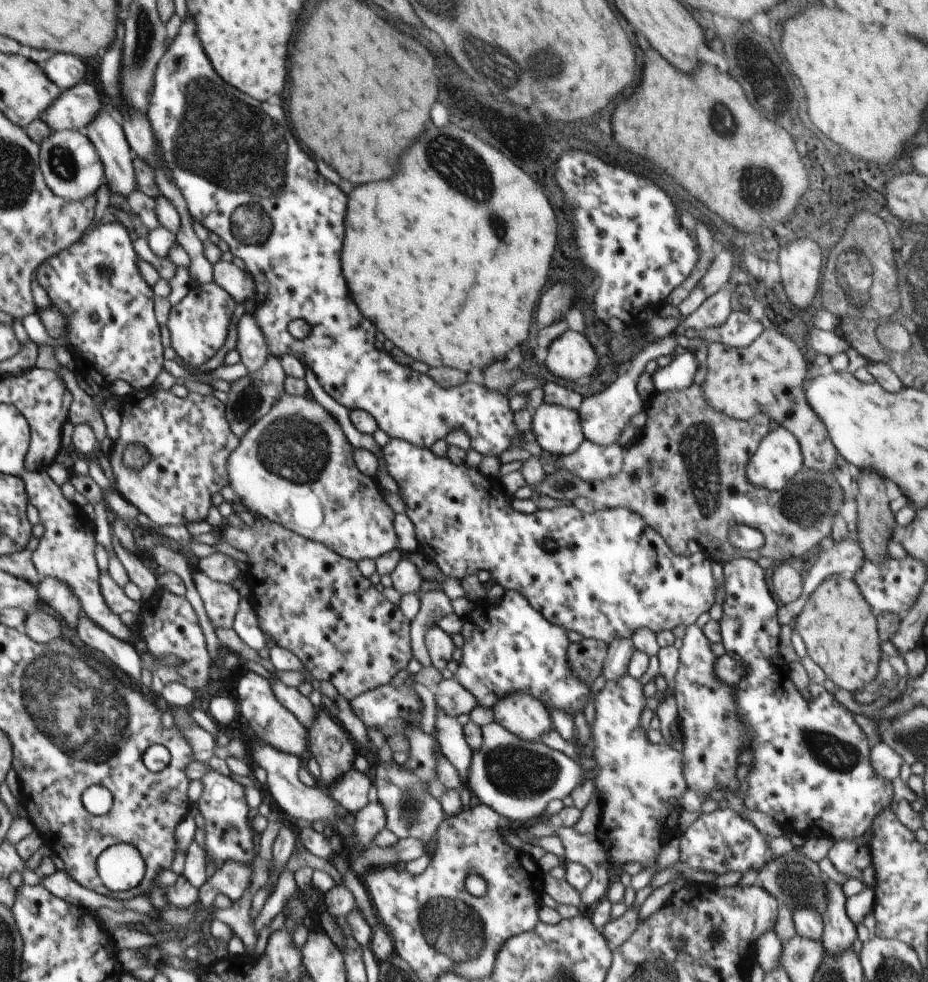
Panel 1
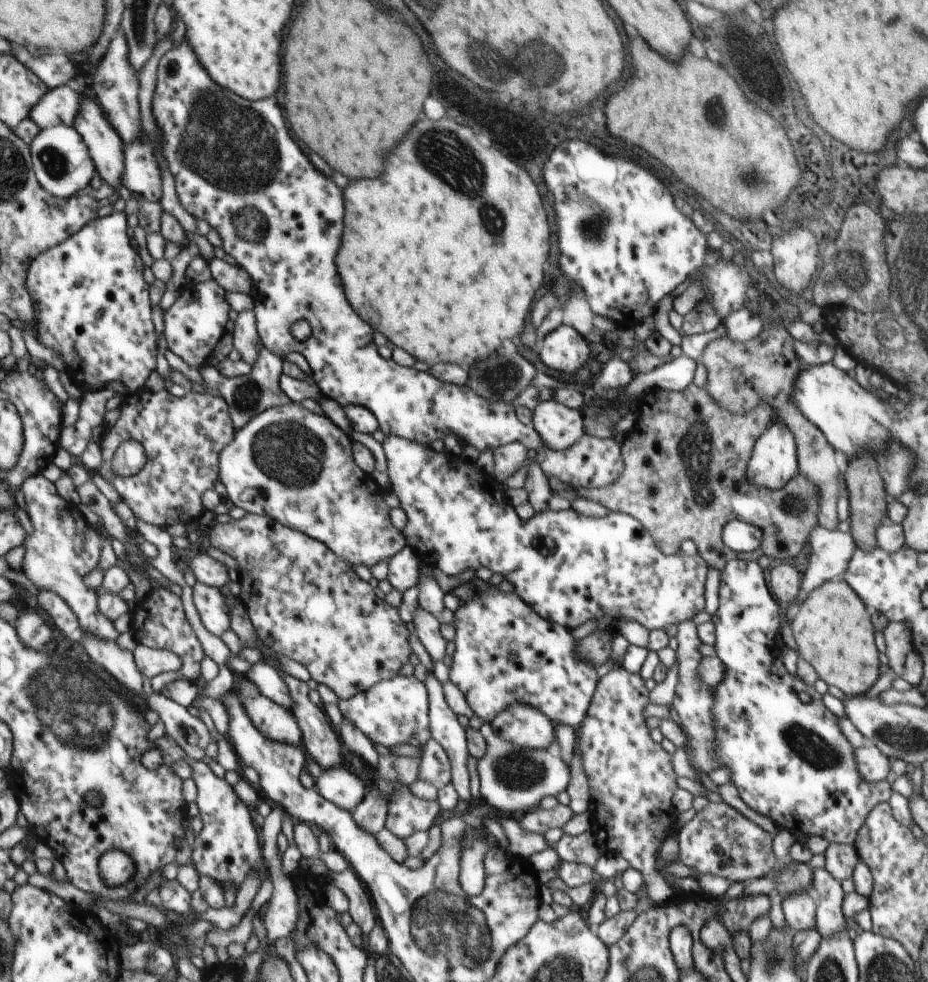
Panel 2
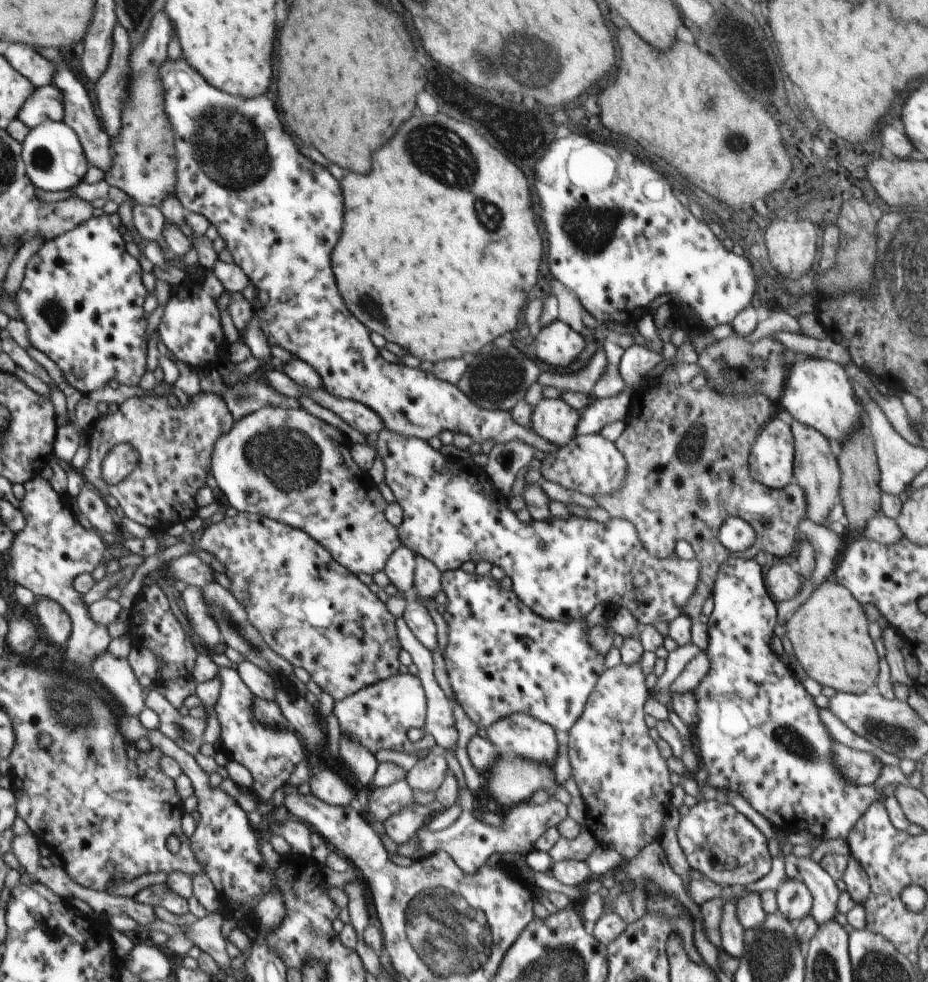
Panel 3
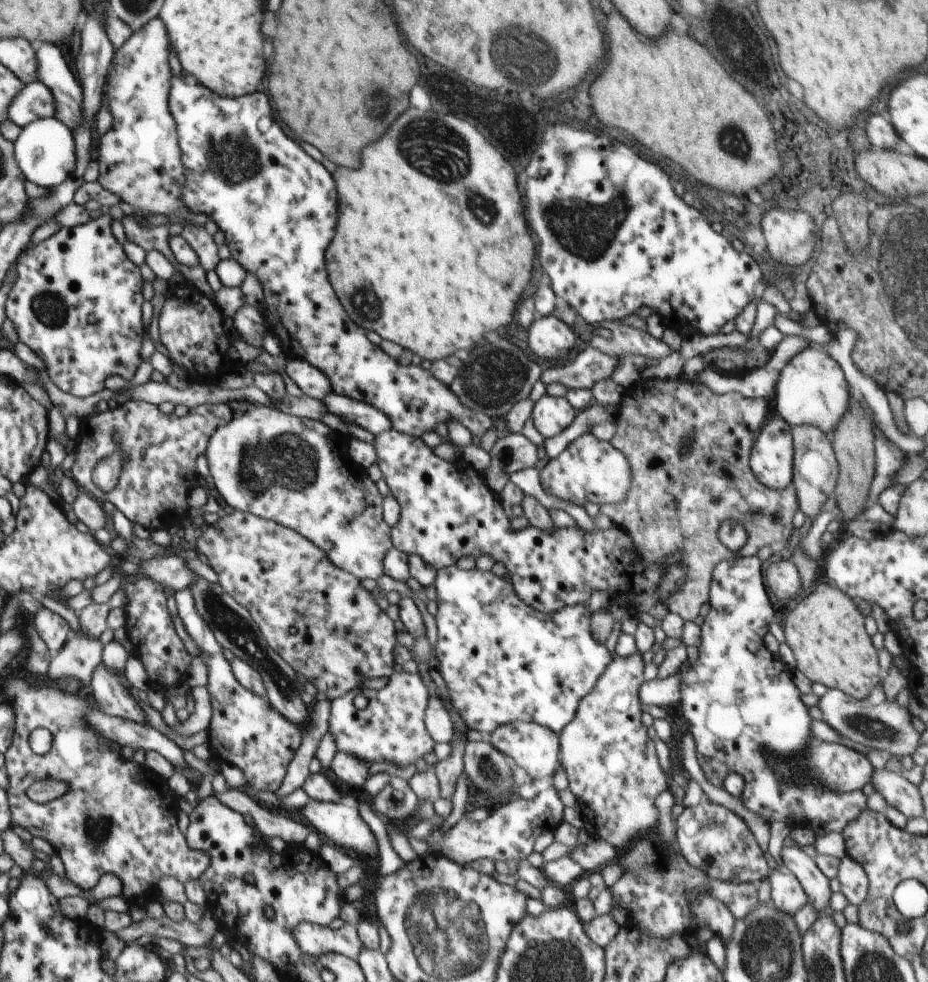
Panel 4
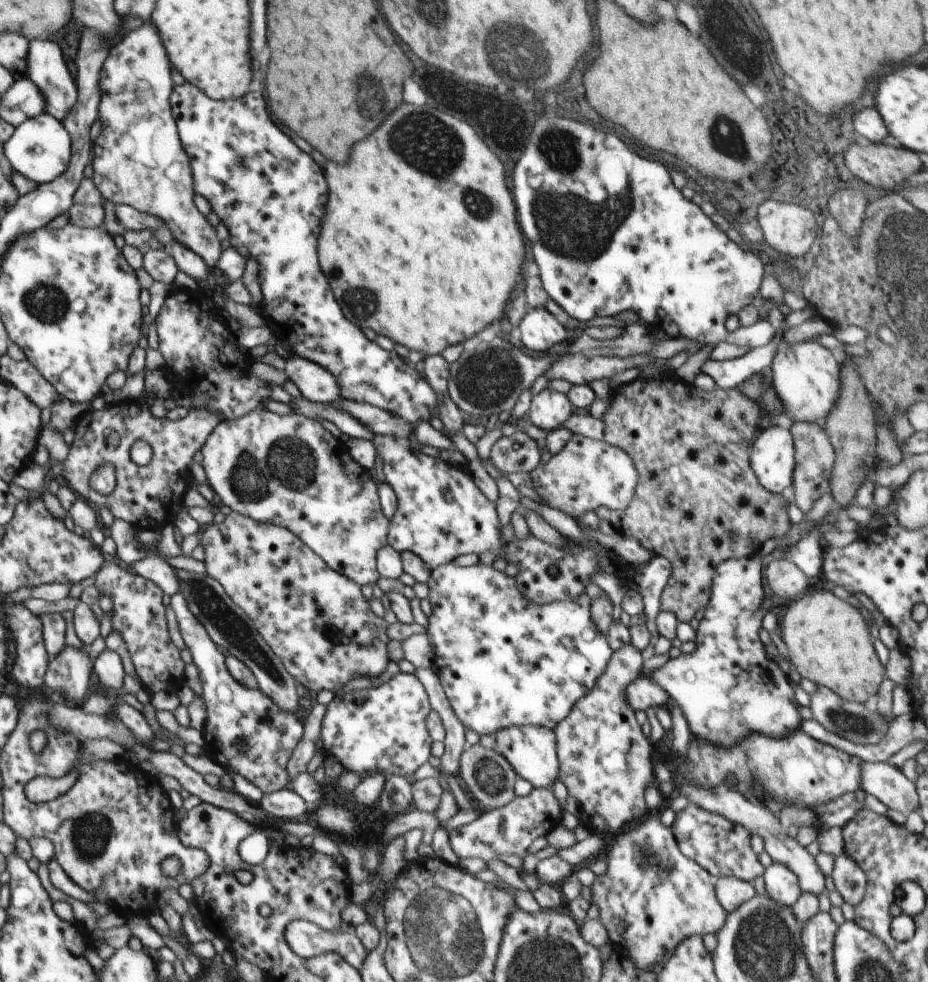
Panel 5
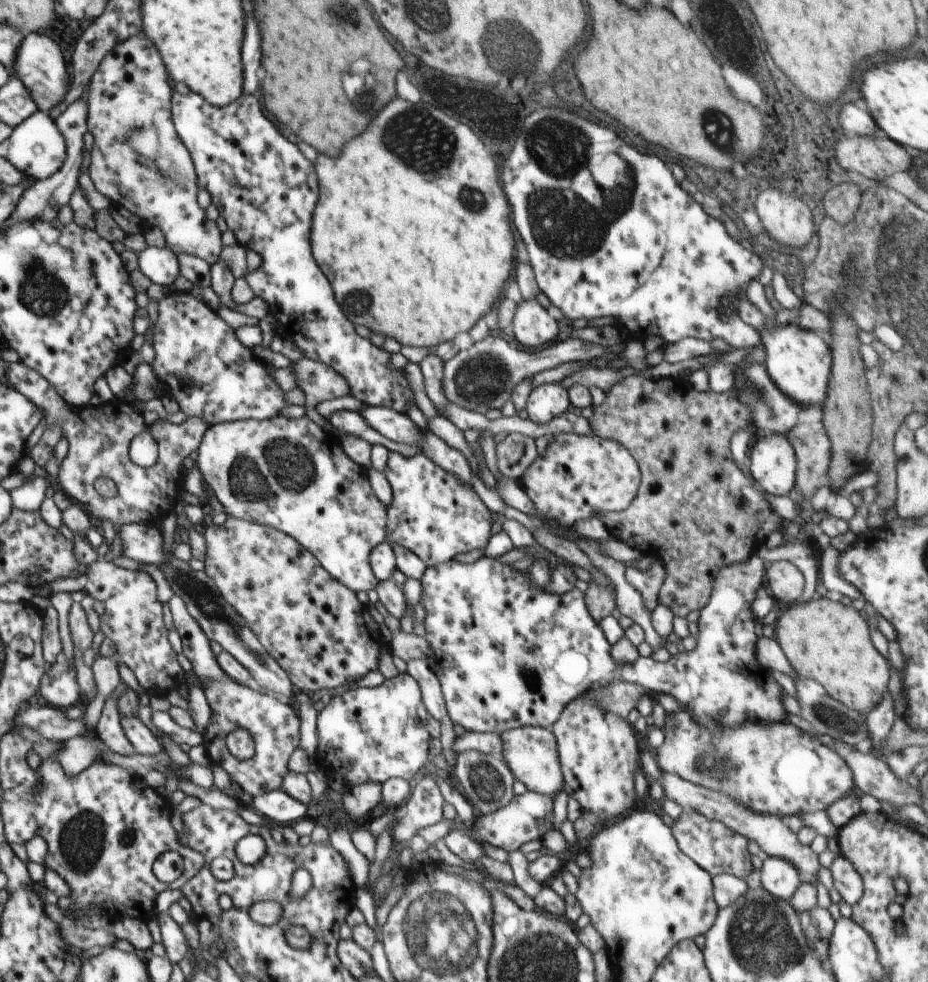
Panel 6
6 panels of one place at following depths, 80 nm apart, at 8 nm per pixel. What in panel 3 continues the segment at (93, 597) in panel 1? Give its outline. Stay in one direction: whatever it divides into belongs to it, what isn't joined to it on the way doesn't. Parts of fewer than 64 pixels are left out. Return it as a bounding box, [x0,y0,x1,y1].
[4,475,113,671]

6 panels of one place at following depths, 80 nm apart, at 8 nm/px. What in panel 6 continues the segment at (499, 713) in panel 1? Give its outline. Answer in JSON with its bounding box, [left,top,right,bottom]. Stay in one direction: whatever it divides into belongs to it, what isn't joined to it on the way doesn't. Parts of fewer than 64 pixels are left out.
[500,726,564,798]

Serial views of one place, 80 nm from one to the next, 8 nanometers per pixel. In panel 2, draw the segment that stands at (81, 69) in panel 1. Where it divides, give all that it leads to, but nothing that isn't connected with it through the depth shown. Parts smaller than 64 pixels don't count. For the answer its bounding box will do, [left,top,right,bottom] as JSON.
[10,48,76,89]

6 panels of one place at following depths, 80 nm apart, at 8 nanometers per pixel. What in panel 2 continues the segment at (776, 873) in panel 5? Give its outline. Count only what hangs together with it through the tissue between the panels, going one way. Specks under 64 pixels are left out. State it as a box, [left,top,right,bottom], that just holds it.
[782,892,817,932]

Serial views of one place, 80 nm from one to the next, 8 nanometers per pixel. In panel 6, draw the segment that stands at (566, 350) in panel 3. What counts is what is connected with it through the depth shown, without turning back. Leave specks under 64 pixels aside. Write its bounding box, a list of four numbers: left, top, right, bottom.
[509,300,560,350]

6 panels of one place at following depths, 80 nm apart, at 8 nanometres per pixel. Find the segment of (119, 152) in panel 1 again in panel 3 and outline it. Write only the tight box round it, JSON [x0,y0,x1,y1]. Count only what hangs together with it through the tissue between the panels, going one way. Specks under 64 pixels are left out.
[38,50,113,173]

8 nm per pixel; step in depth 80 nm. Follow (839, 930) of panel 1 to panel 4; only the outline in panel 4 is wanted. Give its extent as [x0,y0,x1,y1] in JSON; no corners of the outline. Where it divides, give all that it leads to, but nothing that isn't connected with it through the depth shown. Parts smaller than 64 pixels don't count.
[781,845,832,914]

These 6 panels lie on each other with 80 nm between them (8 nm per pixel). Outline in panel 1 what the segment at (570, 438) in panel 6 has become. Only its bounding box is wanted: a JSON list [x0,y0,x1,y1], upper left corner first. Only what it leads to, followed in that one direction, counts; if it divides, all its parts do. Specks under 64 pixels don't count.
[546,438,624,482]

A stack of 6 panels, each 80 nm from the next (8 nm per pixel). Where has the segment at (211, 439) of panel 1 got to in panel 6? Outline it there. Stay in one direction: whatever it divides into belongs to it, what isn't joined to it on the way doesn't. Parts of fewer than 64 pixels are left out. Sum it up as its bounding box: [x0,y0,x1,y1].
[6,361,209,529]

